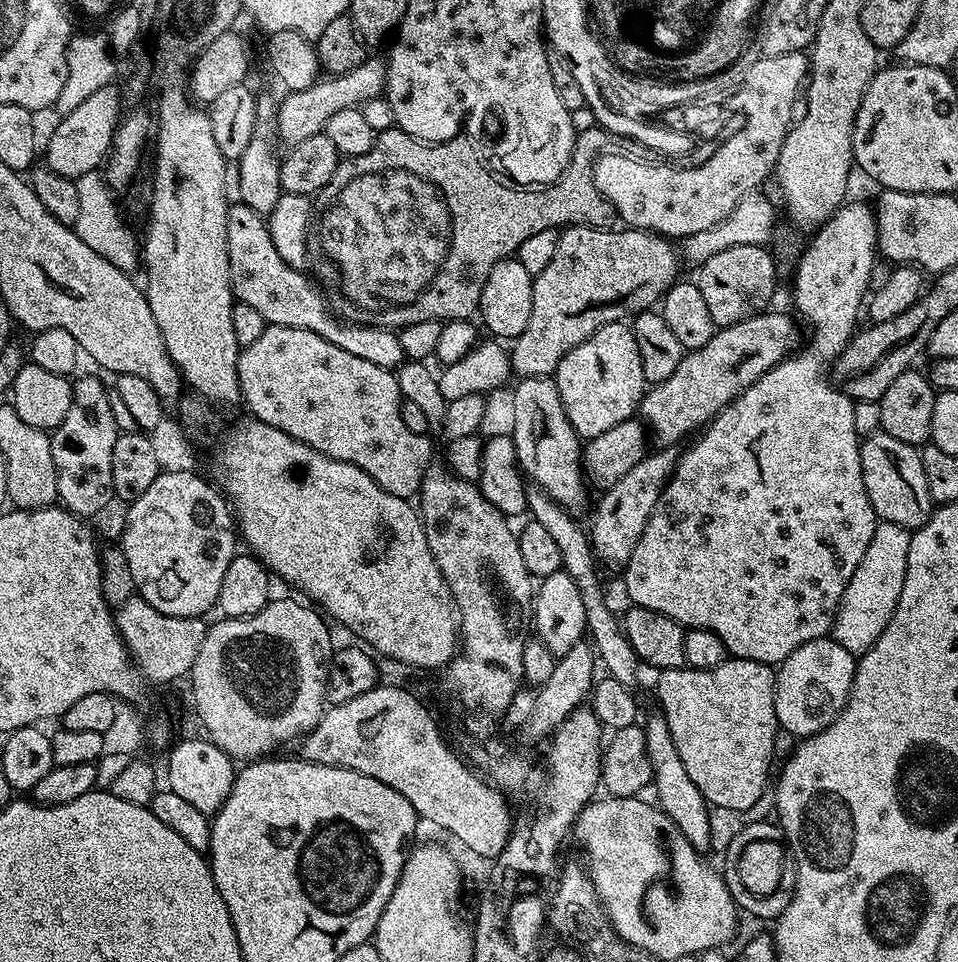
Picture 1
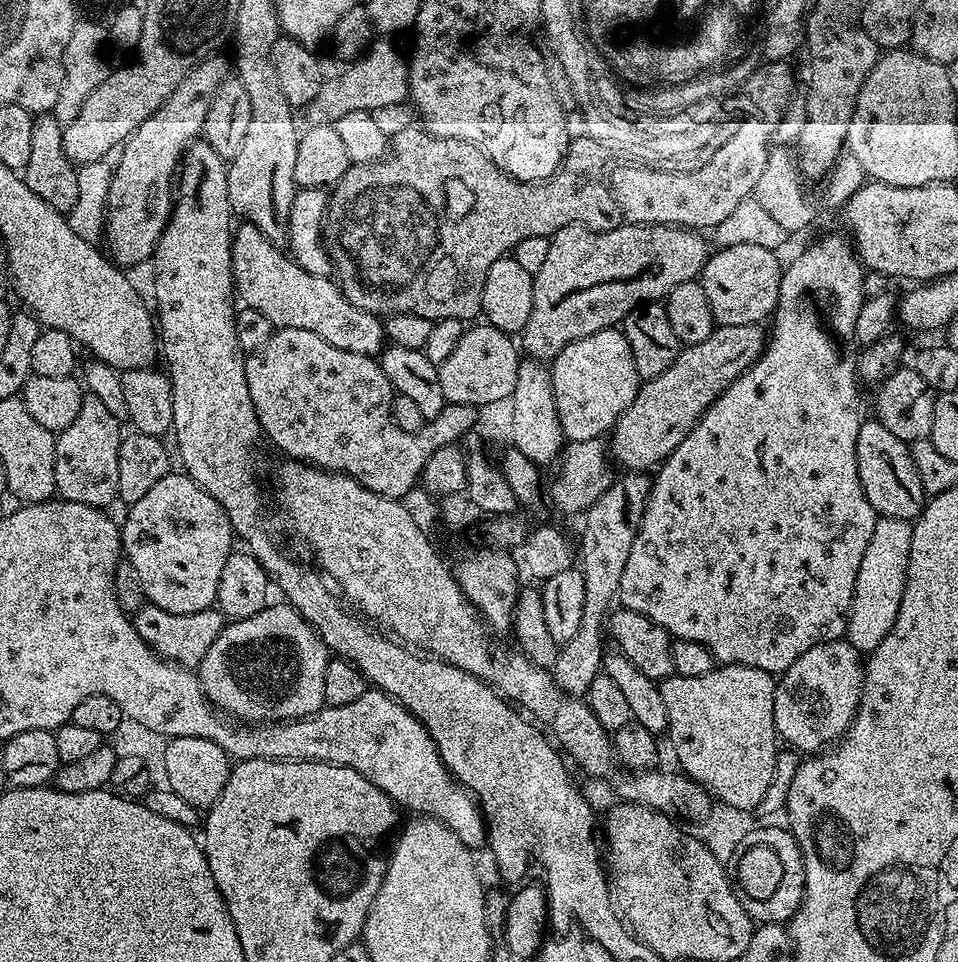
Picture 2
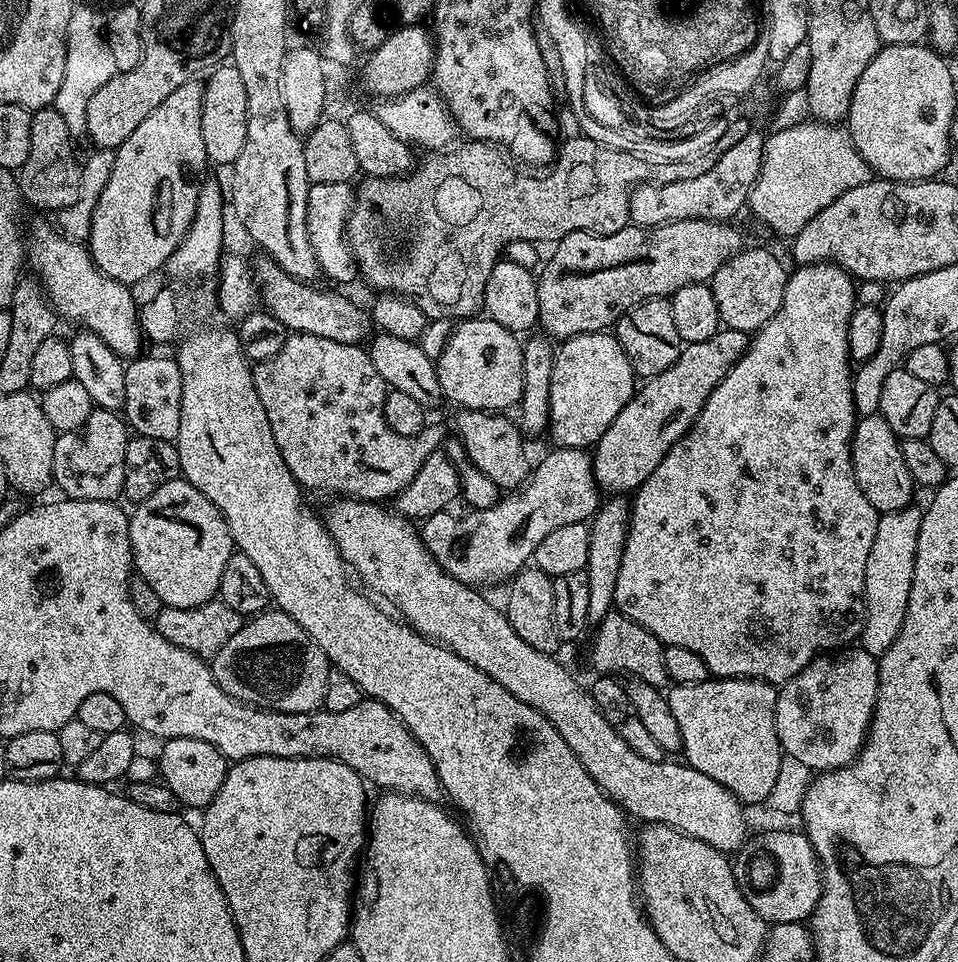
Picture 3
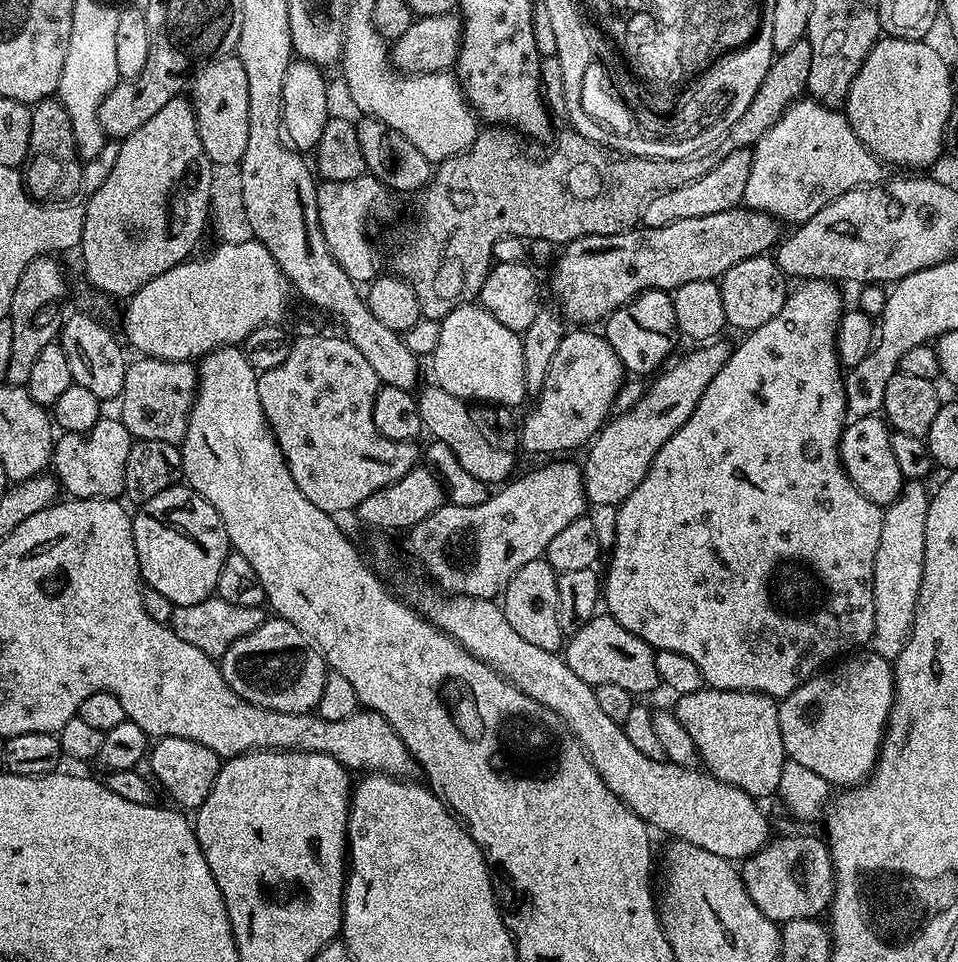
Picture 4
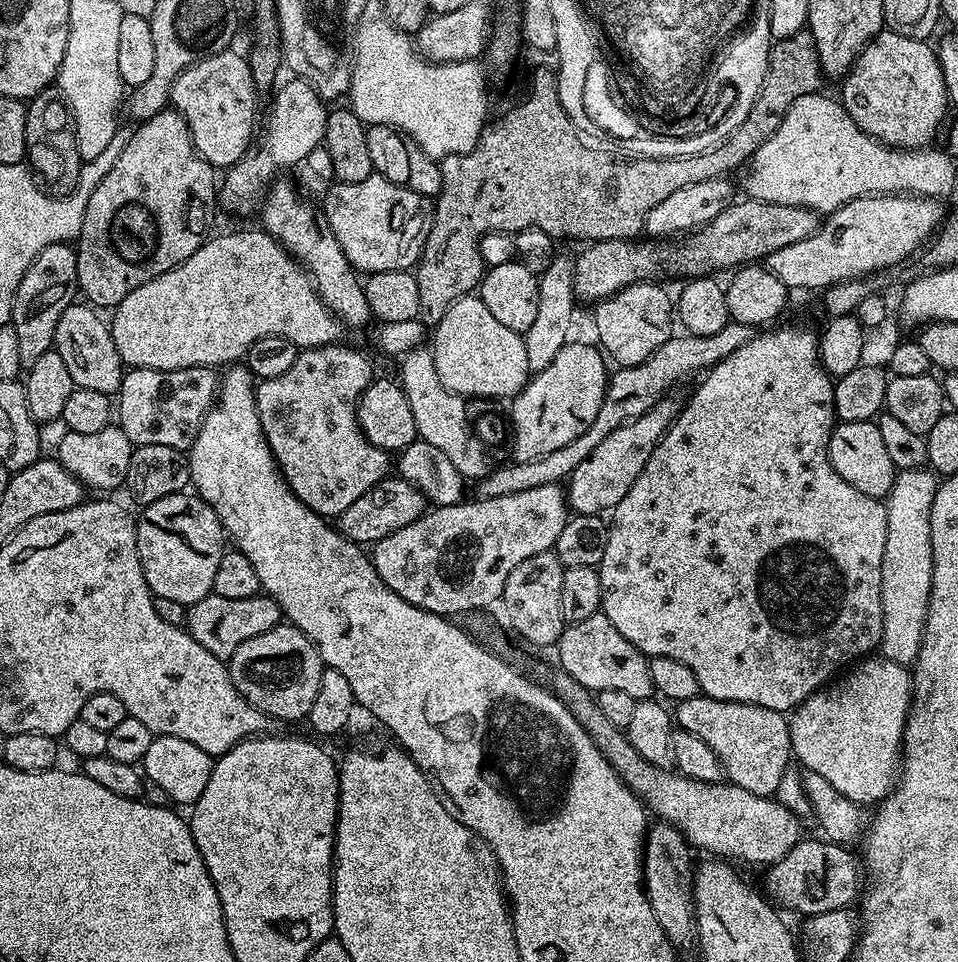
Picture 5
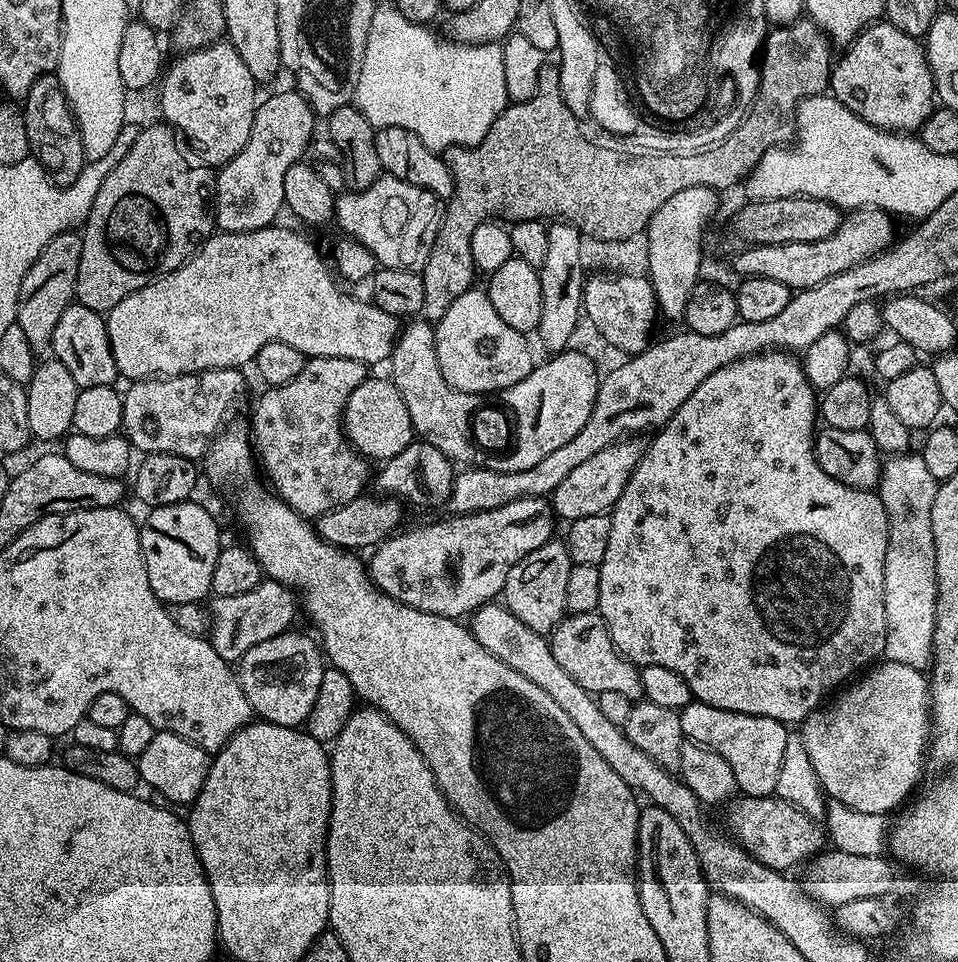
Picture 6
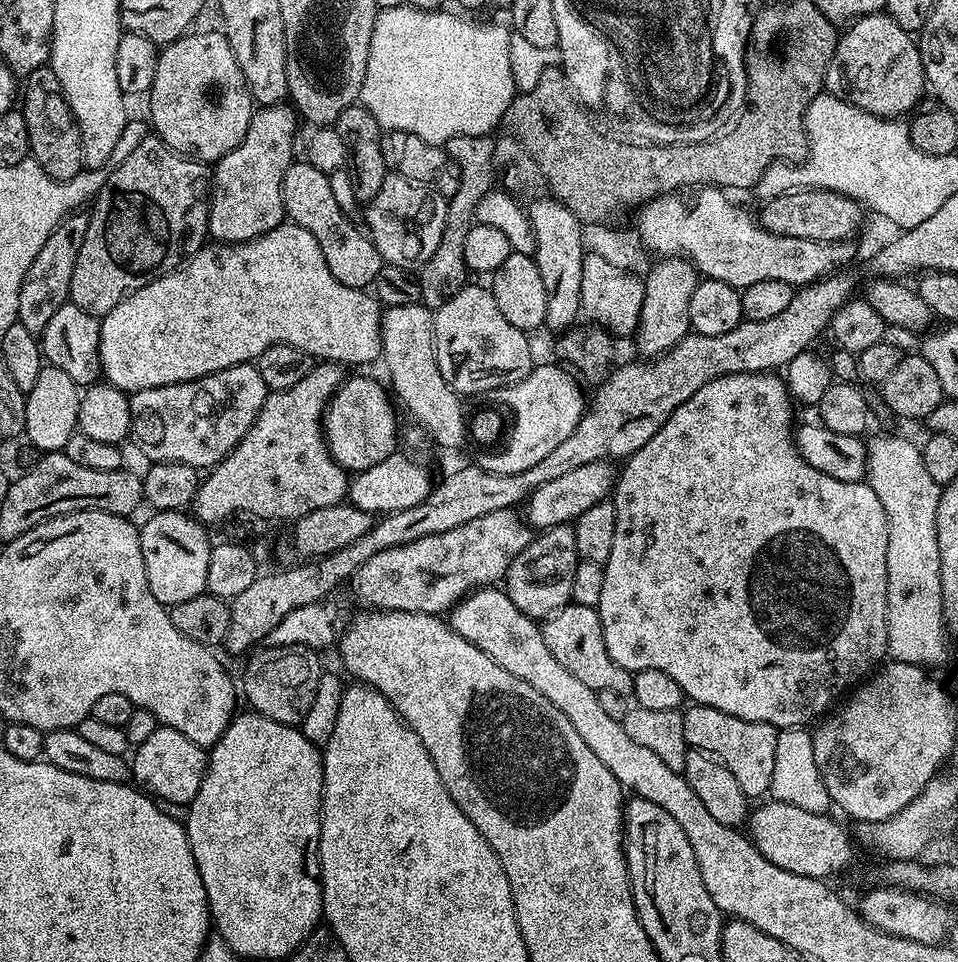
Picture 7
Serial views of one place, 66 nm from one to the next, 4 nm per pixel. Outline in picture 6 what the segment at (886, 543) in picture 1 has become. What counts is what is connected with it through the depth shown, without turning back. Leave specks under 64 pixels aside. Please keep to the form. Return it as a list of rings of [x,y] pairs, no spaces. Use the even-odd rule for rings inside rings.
[[[892,454],[883,461],[880,470],[880,483],[878,485],[878,495],[884,504],[884,509],[888,515],[888,545],[886,546],[886,566],[884,567],[884,601],[886,602],[886,646],[884,656],[894,662],[902,662],[902,666],[914,666],[921,670],[927,669],[932,662],[932,639],[934,638],[934,626],[936,625],[936,603],[938,602],[938,586],[936,585],[936,551],[934,550],[934,530],[930,522],[930,510],[934,510],[934,494],[938,487],[938,482],[934,474],[930,474],[930,469],[926,466],[923,455],[916,454]]]

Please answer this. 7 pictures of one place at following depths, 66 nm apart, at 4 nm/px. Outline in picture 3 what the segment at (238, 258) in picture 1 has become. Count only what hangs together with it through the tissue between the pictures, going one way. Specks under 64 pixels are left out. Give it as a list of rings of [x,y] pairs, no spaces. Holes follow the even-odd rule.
[[[260,256],[256,264],[253,263],[252,269],[263,305],[291,333],[314,334],[315,337],[329,338],[330,341],[346,342],[347,344],[360,344],[369,337],[372,330],[369,313],[365,309],[363,311],[344,295],[312,288],[316,286],[296,280],[267,256]]]

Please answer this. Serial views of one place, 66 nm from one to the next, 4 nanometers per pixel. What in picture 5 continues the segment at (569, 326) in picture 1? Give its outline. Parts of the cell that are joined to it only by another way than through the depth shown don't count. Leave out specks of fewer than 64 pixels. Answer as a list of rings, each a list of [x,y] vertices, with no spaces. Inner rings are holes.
[[[751,198],[737,199],[729,204],[726,210],[719,212],[713,220],[695,229],[691,234],[683,237],[684,244],[680,242],[657,242],[652,238],[637,238],[635,240],[597,240],[589,243],[588,248],[580,257],[575,257],[572,274],[574,276],[573,291],[581,301],[592,300],[599,302],[607,296],[613,296],[626,286],[651,281],[660,272],[669,272],[672,276],[684,276],[683,278],[695,278],[716,274],[719,268],[735,270],[745,264],[755,264],[767,261],[782,246],[790,246],[794,242],[802,242],[802,238],[810,238],[816,229],[820,227],[822,220],[817,212],[802,206],[778,206],[778,202],[762,202]]]

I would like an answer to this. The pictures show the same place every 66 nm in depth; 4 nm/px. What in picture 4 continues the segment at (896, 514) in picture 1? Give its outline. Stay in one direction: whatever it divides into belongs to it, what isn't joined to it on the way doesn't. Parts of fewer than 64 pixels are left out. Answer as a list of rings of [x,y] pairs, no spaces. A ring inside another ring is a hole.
[[[879,415],[849,419],[844,425],[844,433],[840,435],[840,460],[850,482],[854,482],[854,486],[858,486],[870,502],[881,506],[894,503],[906,483],[902,470],[898,470],[898,461],[890,451],[891,437],[889,425]]]

